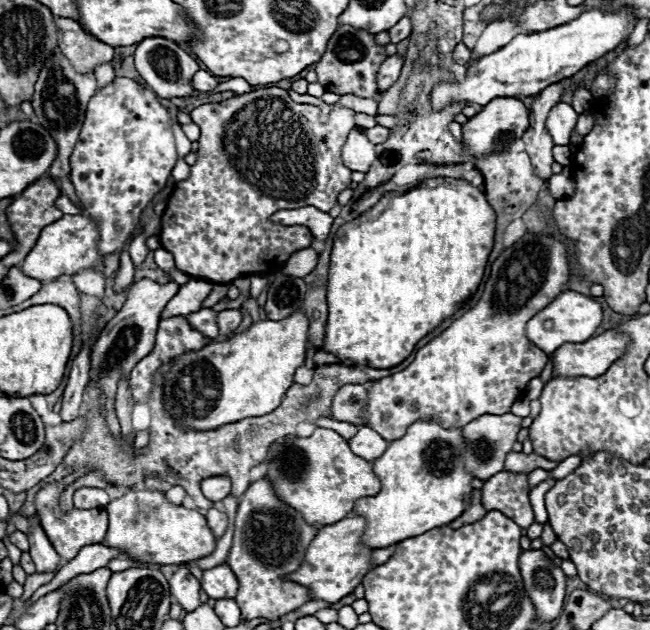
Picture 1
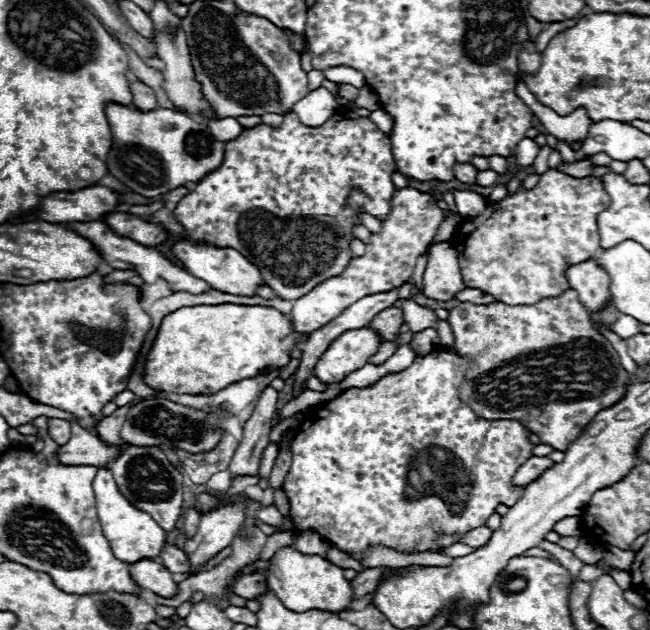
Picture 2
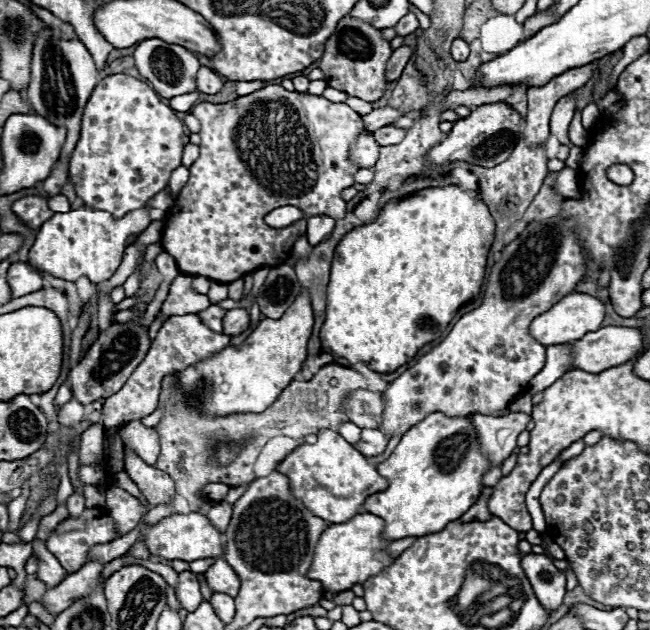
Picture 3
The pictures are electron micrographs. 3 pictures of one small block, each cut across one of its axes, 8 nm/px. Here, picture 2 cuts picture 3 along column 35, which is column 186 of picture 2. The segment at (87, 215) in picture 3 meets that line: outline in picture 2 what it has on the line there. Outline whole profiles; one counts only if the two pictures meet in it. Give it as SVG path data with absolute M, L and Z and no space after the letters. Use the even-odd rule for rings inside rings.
M174 242L172 252L176 254L178 260L182 260L184 268L188 268L188 272L192 272L192 276L200 276L202 280L208 280L208 284L212 284L214 290L220 292L232 292L236 296L256 296L258 286L264 286L264 278L260 274L260 270L246 260L240 252L232 250L232 248L212 248L212 246L204 246L204 244L192 244L192 242Z

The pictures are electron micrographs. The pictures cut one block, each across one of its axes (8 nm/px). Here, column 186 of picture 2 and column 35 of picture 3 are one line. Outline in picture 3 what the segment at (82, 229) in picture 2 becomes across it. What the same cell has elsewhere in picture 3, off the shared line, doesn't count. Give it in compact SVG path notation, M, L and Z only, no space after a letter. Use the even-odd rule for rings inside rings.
M14 262L8 270L8 286L12 288L12 298L26 296L42 288L42 276L26 262Z

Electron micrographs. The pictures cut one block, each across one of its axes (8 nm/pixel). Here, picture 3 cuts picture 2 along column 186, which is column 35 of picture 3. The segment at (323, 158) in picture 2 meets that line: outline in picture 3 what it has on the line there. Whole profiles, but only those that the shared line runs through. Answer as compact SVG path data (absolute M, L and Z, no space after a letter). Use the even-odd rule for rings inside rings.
M44 194L24 196L12 204L12 210L22 220L24 226L38 232L40 224L44 224L44 220L50 220L54 216L54 212L48 208L48 198L50 196Z

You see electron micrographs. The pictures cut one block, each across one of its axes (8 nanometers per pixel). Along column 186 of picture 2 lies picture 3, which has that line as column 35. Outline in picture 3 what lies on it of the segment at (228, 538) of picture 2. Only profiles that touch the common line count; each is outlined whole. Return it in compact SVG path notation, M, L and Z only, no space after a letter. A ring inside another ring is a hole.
M40 540L32 542L32 554L38 558L38 572L36 572L36 576L40 580L44 580L46 586L50 586L50 588L58 586L64 580L66 570L60 566L60 562L56 560L56 556L52 556L48 552L46 544L40 542Z

